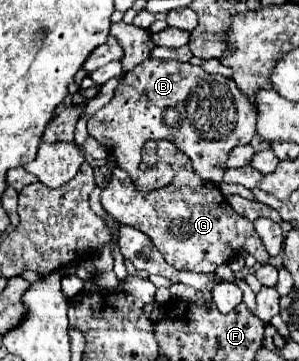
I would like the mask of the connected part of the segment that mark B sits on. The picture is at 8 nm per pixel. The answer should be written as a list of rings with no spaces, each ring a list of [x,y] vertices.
[[[149,58],[119,80],[109,104],[87,116],[87,130],[117,158],[117,166],[131,176],[139,172],[141,148],[147,140],[169,140],[189,156],[193,170],[203,180],[219,184],[223,182],[229,152],[239,144],[251,142],[255,122],[257,114],[231,78],[207,74],[201,66],[191,66],[189,62]]]

